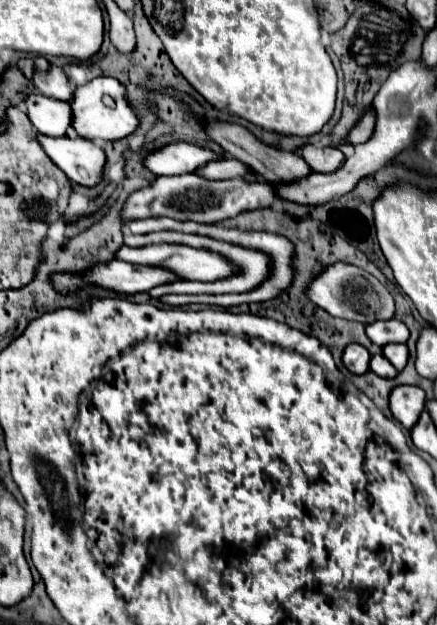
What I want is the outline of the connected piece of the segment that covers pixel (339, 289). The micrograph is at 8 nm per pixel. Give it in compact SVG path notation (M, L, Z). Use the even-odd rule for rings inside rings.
M335 263L327 267L319 277L311 281L307 295L315 305L325 309L333 317L349 321L359 321L367 325L371 321L387 321L395 317L395 301L385 285L379 283L371 273L347 263Z

